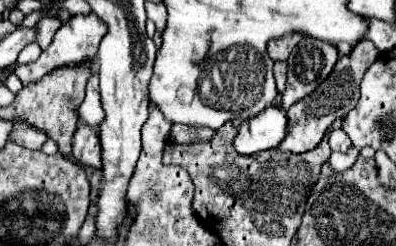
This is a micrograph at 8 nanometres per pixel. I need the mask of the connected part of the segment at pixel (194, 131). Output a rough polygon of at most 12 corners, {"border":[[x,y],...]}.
{"border":[[173,125],[175,143],[193,143],[213,137],[213,129]]}

